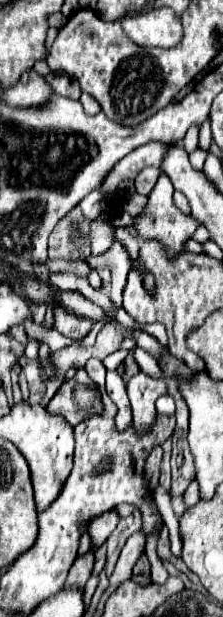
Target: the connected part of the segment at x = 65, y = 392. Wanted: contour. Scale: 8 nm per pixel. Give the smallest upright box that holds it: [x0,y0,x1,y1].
[47,367,91,425]

